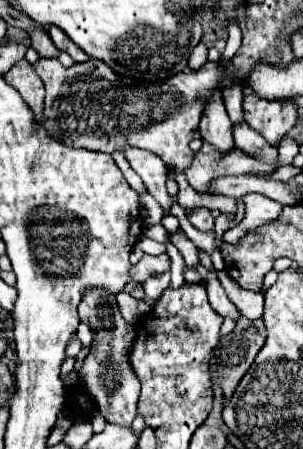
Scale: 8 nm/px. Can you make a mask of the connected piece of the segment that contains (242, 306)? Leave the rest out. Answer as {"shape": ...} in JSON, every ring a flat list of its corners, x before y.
{"shape":[[225,271,217,273,221,285,225,287,227,297,237,305,237,309,241,311,243,317,255,321,261,319,263,315,263,293,253,293,253,291,245,291,241,289,241,285,237,285,237,281,233,281]]}

